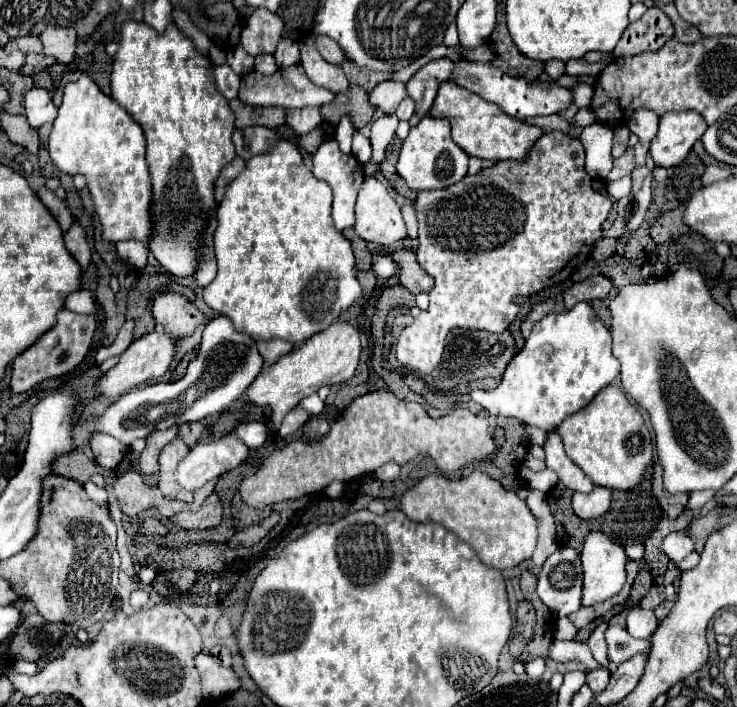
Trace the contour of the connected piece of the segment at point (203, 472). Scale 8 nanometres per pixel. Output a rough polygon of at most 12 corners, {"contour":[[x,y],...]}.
{"contour":[[234,436],[196,444],[178,466],[186,490],[234,470],[248,446]]}

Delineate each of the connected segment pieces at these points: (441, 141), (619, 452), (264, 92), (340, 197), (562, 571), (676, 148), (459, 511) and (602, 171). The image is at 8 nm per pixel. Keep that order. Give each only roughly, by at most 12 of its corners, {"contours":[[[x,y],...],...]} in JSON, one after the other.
{"contours":[[[424,116],[396,172],[410,190],[442,190],[468,174],[446,120]],[[614,384],[558,426],[596,486],[634,488],[650,430]],[[300,64],[272,76],[242,76],[238,98],[252,106],[306,108],[334,94]],[[336,140],[312,156],[312,174],[334,192],[338,230],[354,226],[362,164]],[[570,546],[550,554],[538,596],[558,616],[582,608],[582,562]],[[694,110],[664,114],[650,142],[656,166],[680,164],[708,124]],[[478,470],[430,474],[400,508],[508,570],[536,550],[538,520]],[[586,126],[580,142],[586,170],[604,178],[612,168],[612,128]]]}

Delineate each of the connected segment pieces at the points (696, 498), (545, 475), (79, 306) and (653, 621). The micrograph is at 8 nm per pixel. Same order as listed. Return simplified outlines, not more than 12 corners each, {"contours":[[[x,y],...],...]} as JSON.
{"contours":[[[714,490],[692,492],[686,508],[700,510]],[[524,466],[528,486],[548,492],[556,486],[558,476],[552,470],[538,474]],[[88,290],[66,296],[64,308],[80,314],[92,314],[96,303]],[[628,608],[630,636],[648,638],[658,626],[650,610]]]}

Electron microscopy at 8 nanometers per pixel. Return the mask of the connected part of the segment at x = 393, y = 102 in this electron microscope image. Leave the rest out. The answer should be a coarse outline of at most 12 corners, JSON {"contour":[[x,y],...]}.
{"contour":[[402,82],[376,84],[368,98],[382,114],[396,112],[406,98]]}

